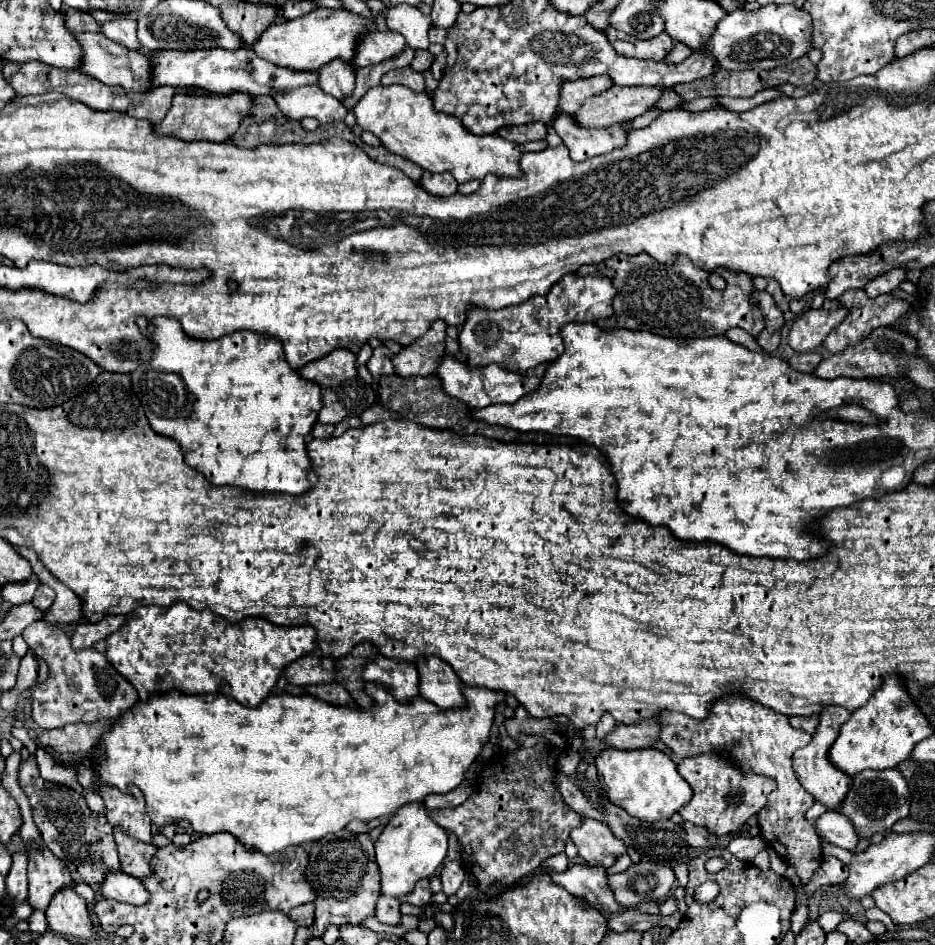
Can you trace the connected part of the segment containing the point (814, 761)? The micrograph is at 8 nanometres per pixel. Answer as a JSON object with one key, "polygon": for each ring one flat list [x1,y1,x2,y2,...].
{"polygon":[[828,706,820,712,820,722,812,734,812,740,810,744,802,746,800,750,794,752,794,772,800,780,800,784,818,800,822,802,828,810,838,810,840,806,840,800,846,796,848,792,848,786,852,784,852,778,848,774,844,774,840,768,832,766,830,758,828,758,828,752,834,744,834,740,838,738,838,732,840,732,840,726,850,718,850,712,846,708,840,708,840,706]]}

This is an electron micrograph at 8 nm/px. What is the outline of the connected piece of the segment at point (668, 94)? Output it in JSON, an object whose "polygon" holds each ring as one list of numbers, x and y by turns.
{"polygon":[[664,88,660,100,654,104,656,110,662,110,662,112,668,112,668,110,678,110,682,108,682,98,674,92,674,88]]}

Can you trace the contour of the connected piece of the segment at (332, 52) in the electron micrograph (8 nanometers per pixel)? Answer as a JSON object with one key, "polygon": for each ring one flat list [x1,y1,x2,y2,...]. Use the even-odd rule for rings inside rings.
{"polygon":[[318,8,296,20,278,20,278,24,272,24,254,44,254,52,274,66,298,72,316,72,320,66,332,60,350,64,354,60,360,38,368,32,376,32,376,24,372,18,364,18,348,10]]}

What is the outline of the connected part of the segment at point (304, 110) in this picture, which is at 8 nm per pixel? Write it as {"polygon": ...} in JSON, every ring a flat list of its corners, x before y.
{"polygon":[[308,84,296,90,280,90,270,92,276,100,280,112,290,120,304,120,308,116,318,118,320,124,338,122,346,116,346,106,334,96,320,90,316,84]]}

